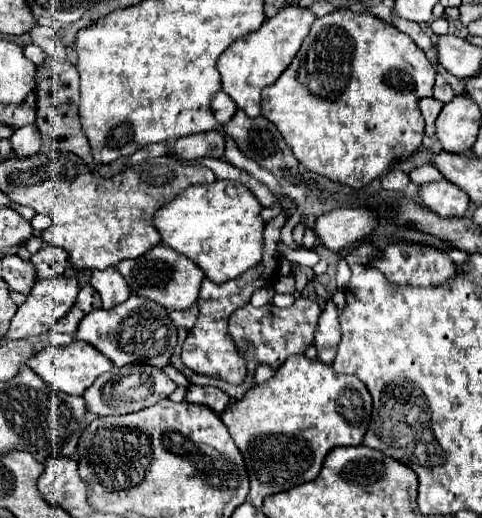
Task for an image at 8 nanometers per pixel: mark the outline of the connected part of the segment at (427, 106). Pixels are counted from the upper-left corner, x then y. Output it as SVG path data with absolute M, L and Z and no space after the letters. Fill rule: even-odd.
M427 97L427 99L423 99L419 103L419 109L421 109L423 117L425 117L425 135L431 137L435 133L435 119L437 119L439 111L443 109L443 103L433 99L433 97Z

